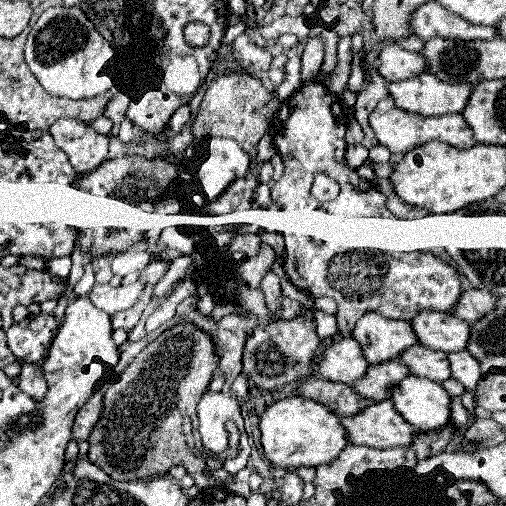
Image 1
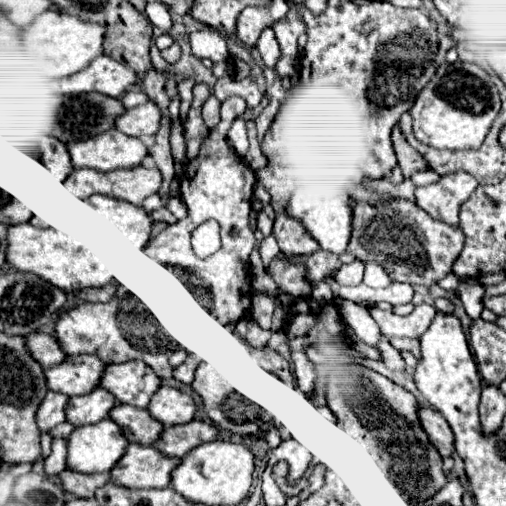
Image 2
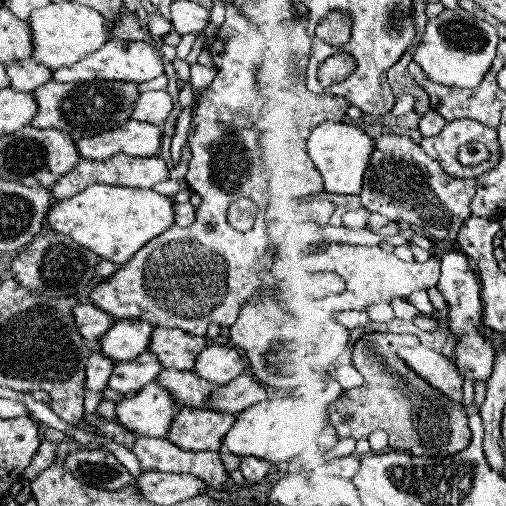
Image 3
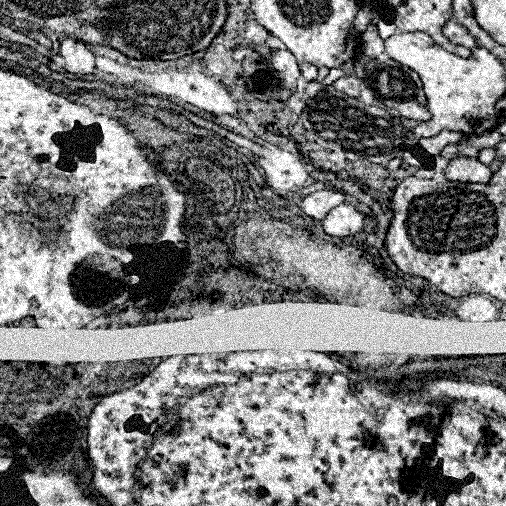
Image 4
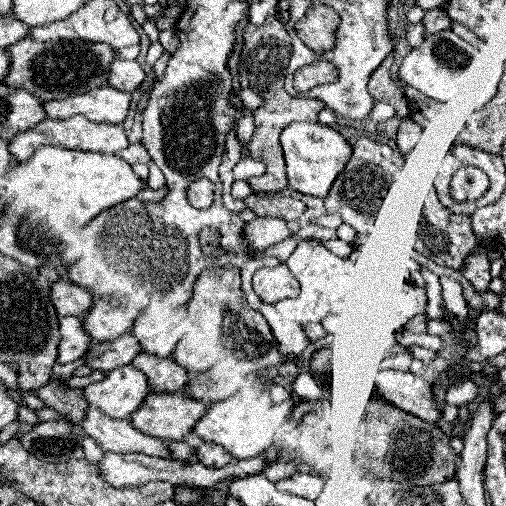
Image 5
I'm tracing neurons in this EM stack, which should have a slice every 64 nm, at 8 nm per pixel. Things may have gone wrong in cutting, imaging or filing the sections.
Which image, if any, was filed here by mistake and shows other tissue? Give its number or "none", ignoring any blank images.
4

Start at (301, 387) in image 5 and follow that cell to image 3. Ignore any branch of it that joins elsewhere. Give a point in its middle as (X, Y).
(350, 378)

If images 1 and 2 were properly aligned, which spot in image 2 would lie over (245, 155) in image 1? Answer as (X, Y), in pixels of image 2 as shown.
(282, 205)

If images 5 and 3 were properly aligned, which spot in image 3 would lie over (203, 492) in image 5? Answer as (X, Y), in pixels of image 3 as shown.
(244, 500)

